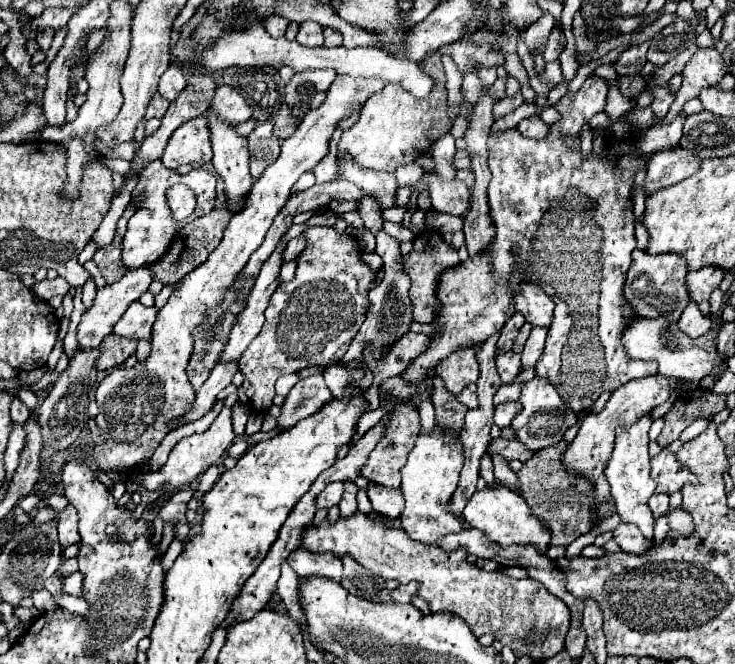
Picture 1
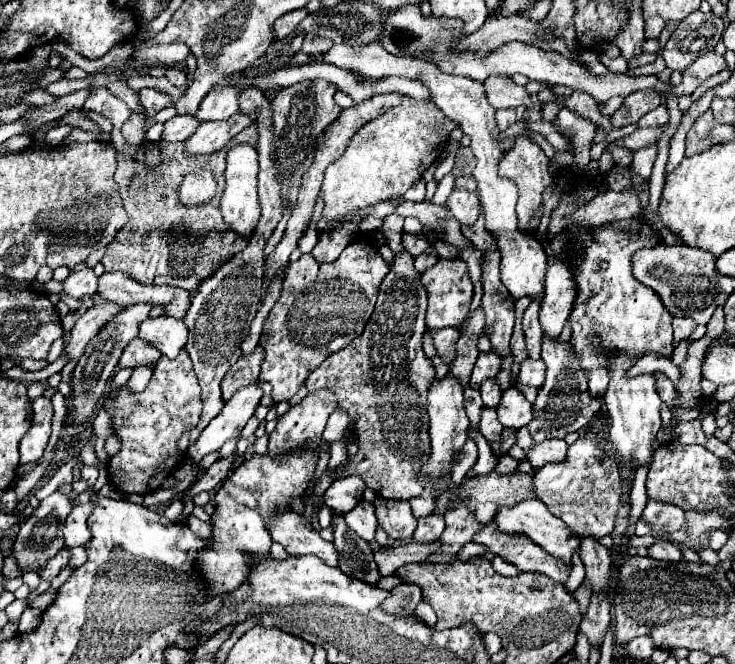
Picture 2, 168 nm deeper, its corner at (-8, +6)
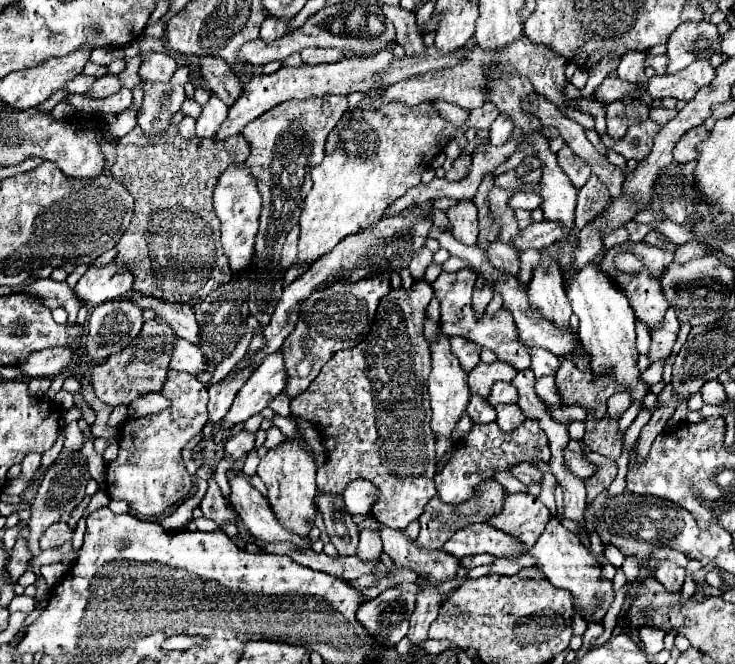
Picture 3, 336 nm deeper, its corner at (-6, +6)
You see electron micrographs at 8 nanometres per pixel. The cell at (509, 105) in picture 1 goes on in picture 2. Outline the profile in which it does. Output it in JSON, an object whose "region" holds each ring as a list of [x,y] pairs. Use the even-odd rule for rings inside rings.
{"region":[[[524,106],[520,108],[504,108],[504,110],[496,110],[496,122],[498,122],[498,128],[500,132],[504,132],[510,124],[522,120],[522,114],[526,112]]]}

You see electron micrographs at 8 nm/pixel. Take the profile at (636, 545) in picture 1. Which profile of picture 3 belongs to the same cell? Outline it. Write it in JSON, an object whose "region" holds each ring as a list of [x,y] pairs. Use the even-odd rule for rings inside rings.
{"region":[[[660,560],[658,566],[654,568],[654,576],[656,576],[660,582],[664,582],[664,586],[666,586],[668,590],[672,590],[672,592],[682,590],[682,584],[684,584],[684,578],[686,578],[684,568],[678,566],[678,564],[672,562],[672,560]]]}

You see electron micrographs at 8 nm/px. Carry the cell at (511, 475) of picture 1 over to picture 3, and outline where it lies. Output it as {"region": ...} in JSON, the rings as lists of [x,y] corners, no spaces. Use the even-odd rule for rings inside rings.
{"region":[[[472,396],[466,414],[476,422],[476,424],[490,424],[496,420],[496,412],[492,406],[488,406],[486,400],[482,400],[480,396]]]}

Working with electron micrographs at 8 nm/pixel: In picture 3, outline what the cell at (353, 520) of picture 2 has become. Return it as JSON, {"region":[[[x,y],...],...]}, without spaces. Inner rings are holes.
{"region":[[[360,530],[360,544],[356,552],[362,560],[378,560],[382,554],[380,534],[376,530]]]}

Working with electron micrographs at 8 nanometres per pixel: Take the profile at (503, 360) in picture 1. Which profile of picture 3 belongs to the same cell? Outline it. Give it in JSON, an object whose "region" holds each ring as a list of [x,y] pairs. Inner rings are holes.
{"region":[[[542,376],[536,378],[536,394],[544,404],[552,404],[552,406],[560,406],[560,398],[554,386],[554,376]]]}

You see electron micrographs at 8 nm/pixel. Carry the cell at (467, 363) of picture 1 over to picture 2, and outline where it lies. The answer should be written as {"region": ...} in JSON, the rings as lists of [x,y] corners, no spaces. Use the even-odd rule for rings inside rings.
{"region":[[[480,352],[478,360],[476,360],[476,366],[472,370],[472,378],[470,378],[472,388],[480,388],[480,384],[486,378],[498,376],[500,370],[502,370],[502,358],[500,358],[500,354],[496,354],[496,352]]]}

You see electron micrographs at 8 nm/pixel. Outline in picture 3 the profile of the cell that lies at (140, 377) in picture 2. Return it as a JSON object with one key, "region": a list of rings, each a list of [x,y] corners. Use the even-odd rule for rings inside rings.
{"region":[[[114,406],[108,424],[110,424],[112,428],[118,428],[118,424],[122,424],[122,422],[126,420],[126,412],[128,412],[128,406]]]}

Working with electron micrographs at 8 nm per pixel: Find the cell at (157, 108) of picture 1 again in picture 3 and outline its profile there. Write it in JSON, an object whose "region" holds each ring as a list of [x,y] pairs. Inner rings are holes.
{"region":[[[180,66],[176,74],[170,78],[170,82],[146,82],[144,86],[144,102],[138,112],[138,126],[148,134],[160,134],[170,124],[170,116],[176,114],[186,100],[184,84],[188,80],[190,68]]]}

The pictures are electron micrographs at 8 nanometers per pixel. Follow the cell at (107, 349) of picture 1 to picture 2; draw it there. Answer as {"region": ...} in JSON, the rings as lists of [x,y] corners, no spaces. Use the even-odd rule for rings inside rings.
{"region":[[[134,338],[134,340],[126,346],[126,350],[124,350],[118,366],[120,366],[120,368],[154,366],[160,356],[162,356],[162,352],[160,352],[158,348],[154,348],[154,346],[150,346],[150,342],[142,340],[142,338]]]}

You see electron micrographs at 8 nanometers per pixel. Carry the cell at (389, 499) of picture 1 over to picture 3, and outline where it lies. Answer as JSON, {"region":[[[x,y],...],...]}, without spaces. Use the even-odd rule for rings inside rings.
{"region":[[[380,526],[380,538],[384,542],[384,552],[400,566],[412,568],[416,574],[432,576],[440,582],[456,576],[458,560],[442,550],[420,548],[416,540],[408,538],[404,530],[396,530],[390,526]]]}

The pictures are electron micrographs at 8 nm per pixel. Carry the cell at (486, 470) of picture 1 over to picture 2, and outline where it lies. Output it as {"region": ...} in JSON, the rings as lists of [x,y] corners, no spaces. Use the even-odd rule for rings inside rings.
{"region":[[[504,456],[498,460],[498,466],[496,466],[498,474],[512,474],[516,470],[518,470],[518,460],[514,460],[512,456]]]}

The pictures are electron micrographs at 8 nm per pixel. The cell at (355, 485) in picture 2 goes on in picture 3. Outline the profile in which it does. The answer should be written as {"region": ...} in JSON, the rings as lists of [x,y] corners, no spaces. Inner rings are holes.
{"region":[[[352,480],[342,492],[342,500],[350,514],[366,514],[376,500],[376,488],[368,480]]]}

